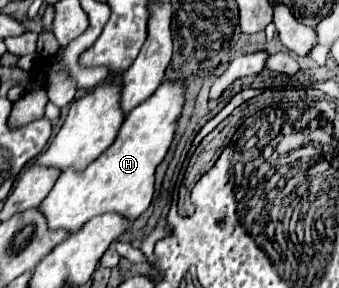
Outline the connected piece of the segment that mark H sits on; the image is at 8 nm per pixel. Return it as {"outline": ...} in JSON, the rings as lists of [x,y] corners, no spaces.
{"outline":[[[183,79],[175,83],[163,81],[147,101],[137,105],[125,117],[117,141],[97,161],[89,163],[83,171],[65,169],[47,199],[39,205],[39,209],[45,211],[49,227],[63,227],[73,233],[91,217],[109,211],[121,213],[135,221],[151,205],[155,191],[155,169],[165,159],[177,133],[177,121],[185,105],[185,93],[187,85]]]}

